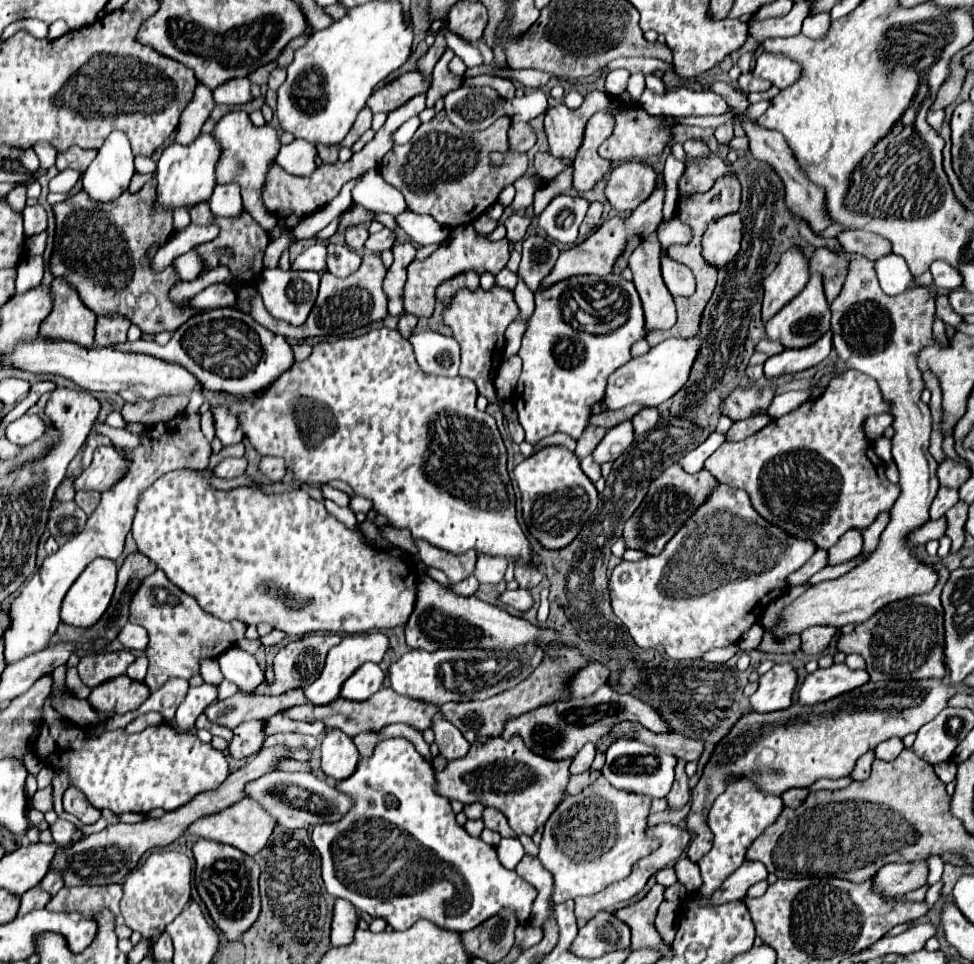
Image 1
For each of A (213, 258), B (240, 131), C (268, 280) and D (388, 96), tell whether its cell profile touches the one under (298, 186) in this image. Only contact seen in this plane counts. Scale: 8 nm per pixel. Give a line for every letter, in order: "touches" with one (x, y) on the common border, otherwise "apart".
A: apart
B: touches (261, 192)
C: apart
D: touches (406, 102)

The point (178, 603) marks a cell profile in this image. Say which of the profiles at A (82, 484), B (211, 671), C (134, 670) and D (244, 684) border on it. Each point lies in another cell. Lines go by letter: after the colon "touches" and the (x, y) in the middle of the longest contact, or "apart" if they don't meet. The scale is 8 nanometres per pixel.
A: apart
B: touches (203, 660)
C: touches (147, 666)
D: touches (225, 650)

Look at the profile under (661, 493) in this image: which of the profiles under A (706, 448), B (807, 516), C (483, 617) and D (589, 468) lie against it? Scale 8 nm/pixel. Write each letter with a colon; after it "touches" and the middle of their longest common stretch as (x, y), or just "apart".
A: touches (686, 471)
B: touches (711, 474)
C: apart
D: apart

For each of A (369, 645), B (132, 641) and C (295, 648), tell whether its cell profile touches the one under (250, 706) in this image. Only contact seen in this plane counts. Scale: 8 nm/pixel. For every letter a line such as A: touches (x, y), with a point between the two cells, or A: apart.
A: touches (305, 696)
B: apart
C: touches (283, 692)

